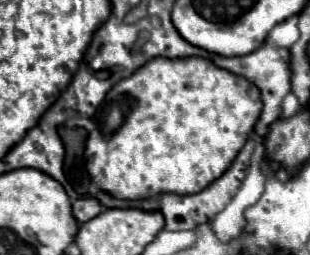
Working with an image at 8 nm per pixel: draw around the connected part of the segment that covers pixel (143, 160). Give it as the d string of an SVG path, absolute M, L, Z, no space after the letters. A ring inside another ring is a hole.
M205 58L149 60L139 72L117 82L107 92L97 126L87 136L83 160L91 180L119 200L145 200L159 194L195 194L217 180L233 162L245 140L253 132L253 126L263 108L259 90L249 80L217 68Z

